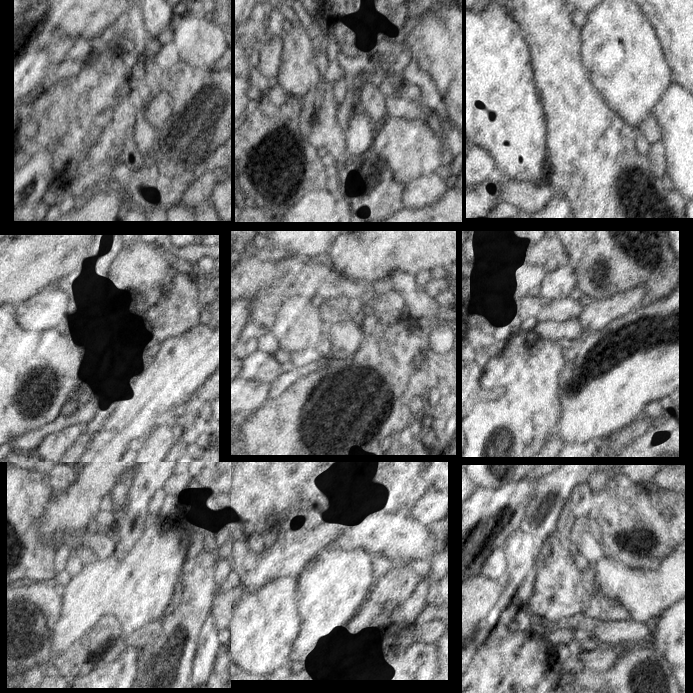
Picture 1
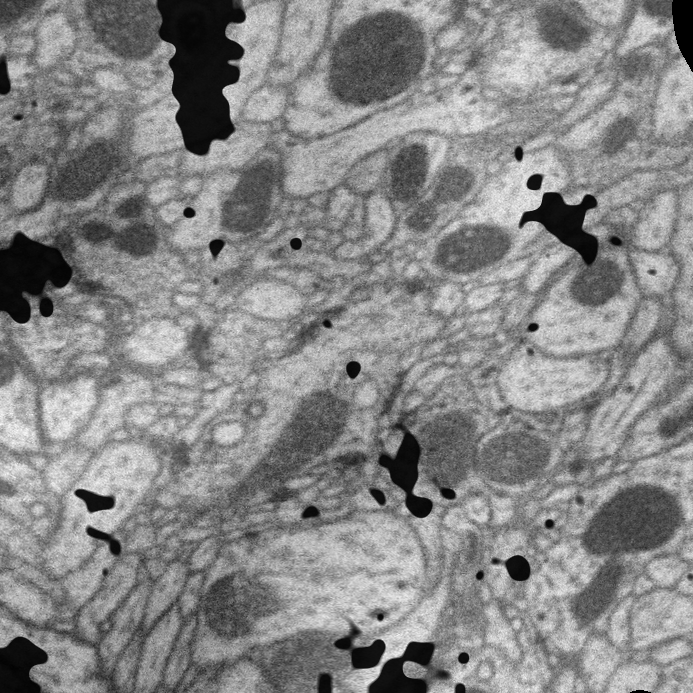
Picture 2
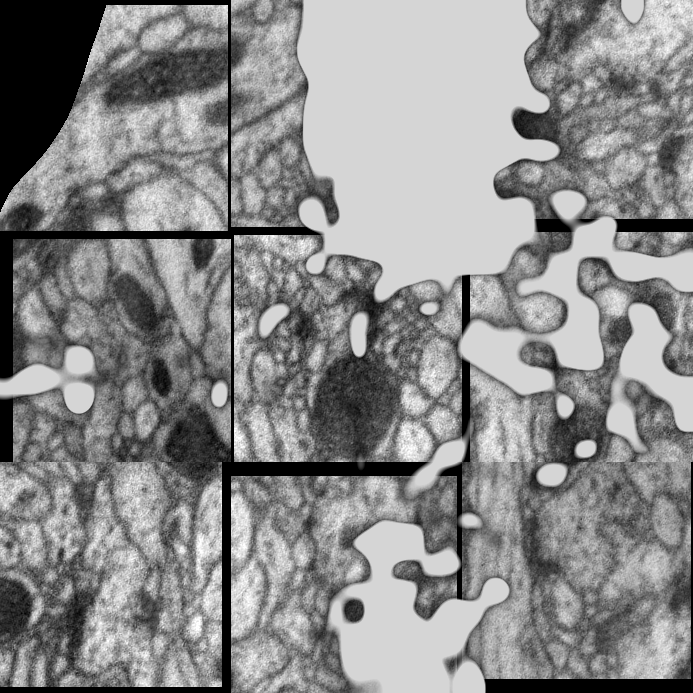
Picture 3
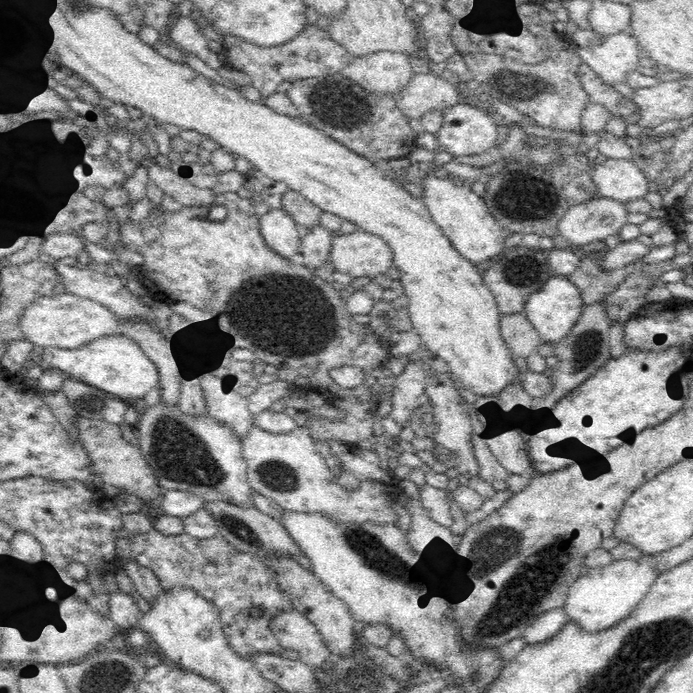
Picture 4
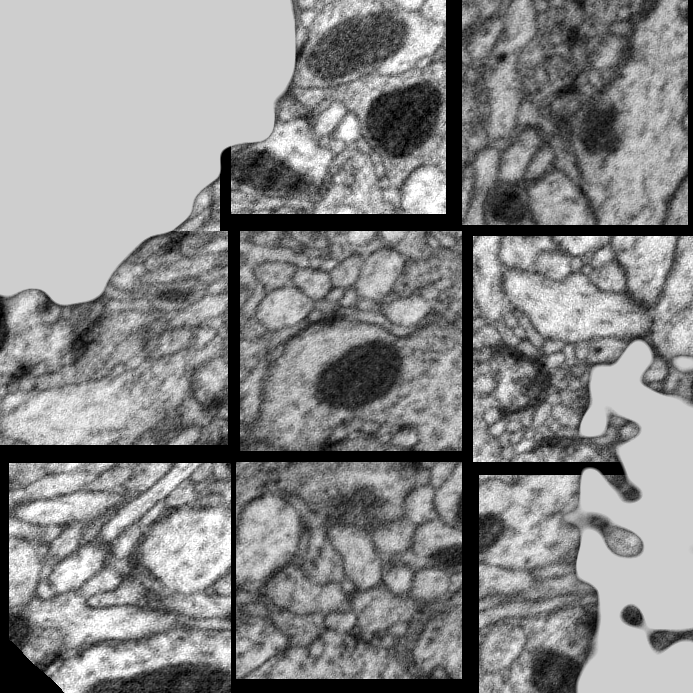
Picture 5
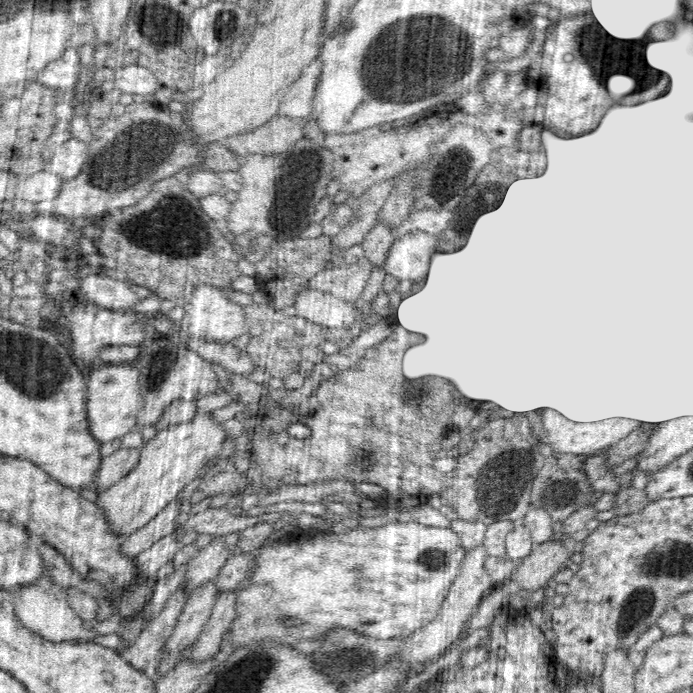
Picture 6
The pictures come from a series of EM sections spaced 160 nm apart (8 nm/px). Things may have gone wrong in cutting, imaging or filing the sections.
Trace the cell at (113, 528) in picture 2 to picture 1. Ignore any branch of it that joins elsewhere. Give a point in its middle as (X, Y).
(415, 241)

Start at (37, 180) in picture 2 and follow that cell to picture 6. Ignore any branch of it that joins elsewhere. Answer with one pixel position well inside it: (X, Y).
(70, 159)

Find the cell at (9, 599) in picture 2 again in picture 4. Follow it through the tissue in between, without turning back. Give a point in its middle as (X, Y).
(598, 599)

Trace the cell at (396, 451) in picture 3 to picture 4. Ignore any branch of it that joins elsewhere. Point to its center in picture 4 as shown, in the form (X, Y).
(279, 231)

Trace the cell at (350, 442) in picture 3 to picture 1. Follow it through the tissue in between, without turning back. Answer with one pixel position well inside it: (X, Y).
(332, 417)

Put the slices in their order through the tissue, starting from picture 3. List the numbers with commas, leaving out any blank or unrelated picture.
3, 4, 1, 5, 6, 2

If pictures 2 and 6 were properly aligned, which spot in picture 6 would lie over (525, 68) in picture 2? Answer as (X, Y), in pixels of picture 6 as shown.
(584, 105)

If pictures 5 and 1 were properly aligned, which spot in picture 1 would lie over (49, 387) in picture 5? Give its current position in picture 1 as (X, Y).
(98, 561)

